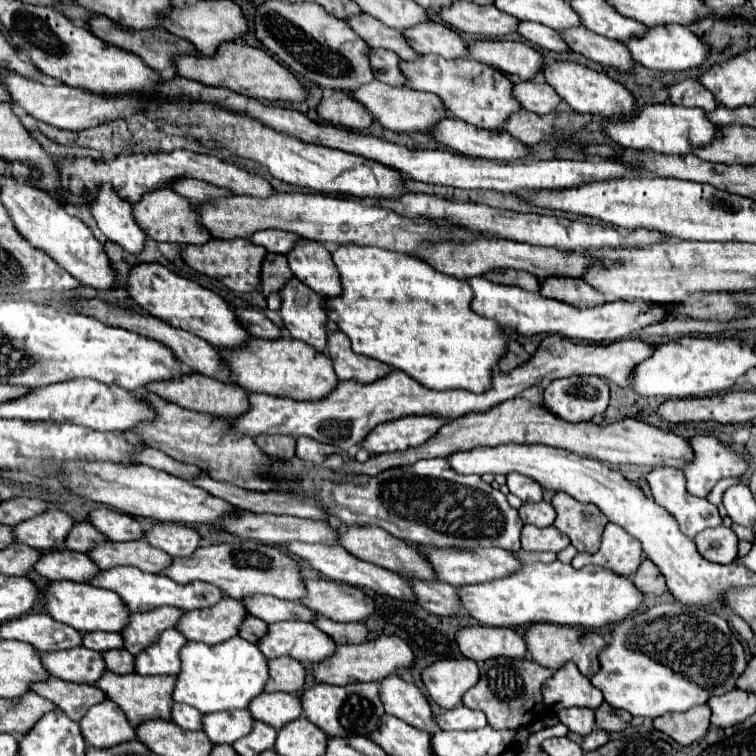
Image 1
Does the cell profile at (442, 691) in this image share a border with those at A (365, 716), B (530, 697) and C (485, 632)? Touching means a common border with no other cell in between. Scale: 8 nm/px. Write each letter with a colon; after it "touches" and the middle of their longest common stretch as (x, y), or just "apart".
A: apart
B: touches (473, 685)
C: touches (470, 659)

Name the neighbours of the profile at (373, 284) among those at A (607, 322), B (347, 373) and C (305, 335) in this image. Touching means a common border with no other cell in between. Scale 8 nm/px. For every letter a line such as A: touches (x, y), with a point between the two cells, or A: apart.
A: touches (479, 313)
B: touches (361, 353)
C: touches (325, 310)

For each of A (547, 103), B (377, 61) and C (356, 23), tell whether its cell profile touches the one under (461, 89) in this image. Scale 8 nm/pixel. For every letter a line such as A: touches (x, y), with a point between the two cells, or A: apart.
A: touches (514, 98)
B: touches (402, 72)
C: touches (410, 60)

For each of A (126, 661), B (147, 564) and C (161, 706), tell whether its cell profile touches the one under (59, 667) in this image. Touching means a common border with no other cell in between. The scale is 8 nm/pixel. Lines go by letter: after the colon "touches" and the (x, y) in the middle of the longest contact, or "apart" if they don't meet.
A: touches (103, 660)
B: apart
C: touches (99, 677)

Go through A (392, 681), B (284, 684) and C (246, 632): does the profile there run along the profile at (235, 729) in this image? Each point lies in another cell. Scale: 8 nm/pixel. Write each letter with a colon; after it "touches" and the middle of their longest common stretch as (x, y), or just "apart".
A: apart
B: apart
C: apart

